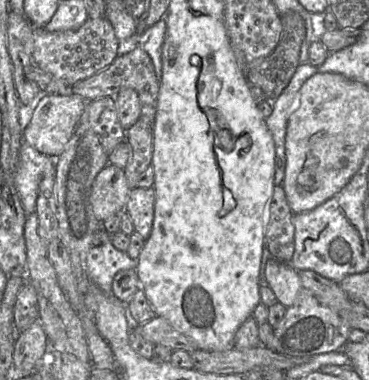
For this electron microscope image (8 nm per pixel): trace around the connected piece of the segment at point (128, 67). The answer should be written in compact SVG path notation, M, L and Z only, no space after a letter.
M138 46L129 52L118 55L115 58L115 60L112 62L112 64L106 67L105 69L97 72L96 74L92 75L91 77L85 80L79 81L76 84L74 84L72 86L72 93L80 95L86 101L92 101L102 97L115 97L120 92L120 90L126 88L132 88L138 93L139 96L139 100L141 104L140 118L143 118L146 122L151 124L154 130L154 121L155 121L157 105L158 105L159 87L160 87L160 82L156 77L154 65L150 56L148 55L147 52L145 52L142 46Z

